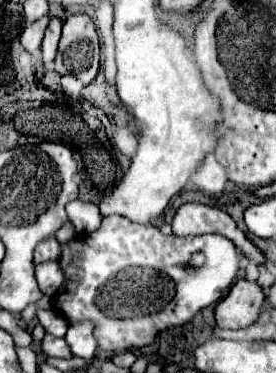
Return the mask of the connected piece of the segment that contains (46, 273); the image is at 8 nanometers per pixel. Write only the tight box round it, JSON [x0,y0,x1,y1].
[36,261,64,297]

